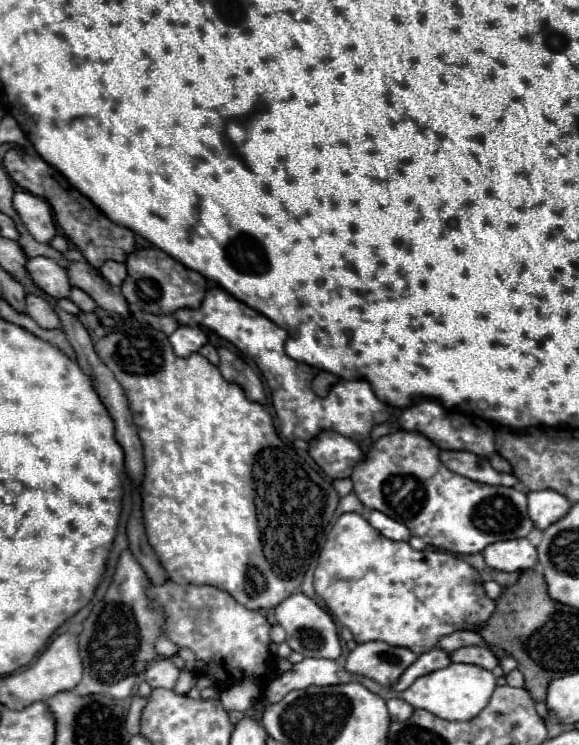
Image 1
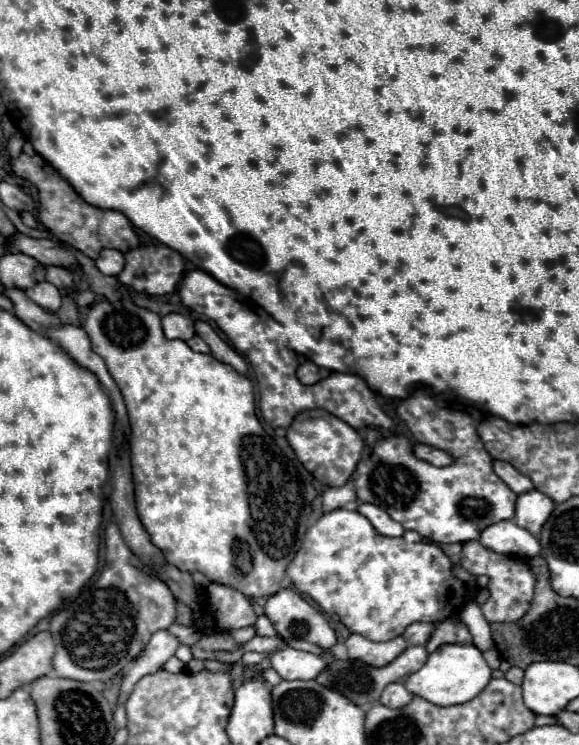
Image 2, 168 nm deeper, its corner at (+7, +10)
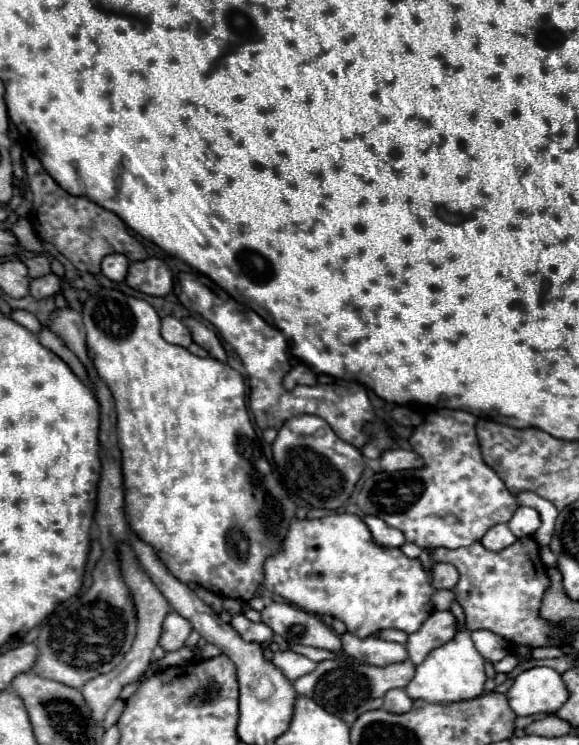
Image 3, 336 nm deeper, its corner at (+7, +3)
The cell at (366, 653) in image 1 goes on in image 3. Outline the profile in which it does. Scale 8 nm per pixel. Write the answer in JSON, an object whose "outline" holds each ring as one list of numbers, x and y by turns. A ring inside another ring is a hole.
{"outline":[[350,632,342,636,342,652,352,656,354,660,362,664,372,664,372,666,388,666,396,662,408,660,408,652,402,644,398,642,388,642,380,638,358,638]]}

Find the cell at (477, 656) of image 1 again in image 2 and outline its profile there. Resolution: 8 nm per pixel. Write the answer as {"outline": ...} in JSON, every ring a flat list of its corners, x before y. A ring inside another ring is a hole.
{"outline":[[446,617,444,621,438,621,434,625,434,631,426,643,426,651,432,653,440,645,446,645,446,643,472,643,468,627,456,617]]}

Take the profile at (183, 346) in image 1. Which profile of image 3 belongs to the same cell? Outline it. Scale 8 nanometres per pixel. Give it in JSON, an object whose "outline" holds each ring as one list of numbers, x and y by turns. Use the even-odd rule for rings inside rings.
{"outline":[[174,316,162,318,162,338,170,344,178,344,184,348,188,348,192,344,192,336,190,336,188,328,182,324,182,320,178,320]]}

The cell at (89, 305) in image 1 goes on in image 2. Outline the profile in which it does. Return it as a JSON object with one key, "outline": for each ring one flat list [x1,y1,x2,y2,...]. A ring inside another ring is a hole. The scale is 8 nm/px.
{"outline":[[56,265,46,267,46,279,48,279,52,285,56,285,58,289,72,285,72,273,70,273,68,269,56,267]]}

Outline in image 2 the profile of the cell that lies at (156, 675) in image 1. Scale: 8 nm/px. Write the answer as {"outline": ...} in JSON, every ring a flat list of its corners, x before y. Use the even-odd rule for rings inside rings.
{"outline":[[168,629,156,631,144,649,144,657,138,657,134,663,128,665,128,673,124,675,124,681,120,685,120,695,128,697,136,681,140,681,148,673,160,671,162,665,176,653,178,645,180,641]]}

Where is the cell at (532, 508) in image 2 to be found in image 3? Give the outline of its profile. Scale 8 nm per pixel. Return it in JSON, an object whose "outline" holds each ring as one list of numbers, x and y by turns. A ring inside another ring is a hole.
{"outline":[[518,506,512,520,508,522,508,526,518,538,524,538,524,536,534,536,536,530,542,526,542,520,540,520,538,510,534,510,530,506]]}

